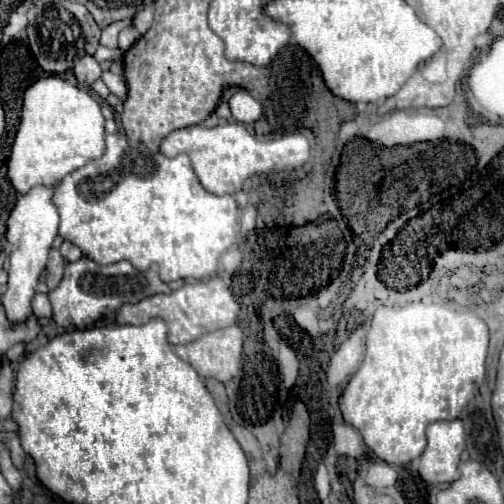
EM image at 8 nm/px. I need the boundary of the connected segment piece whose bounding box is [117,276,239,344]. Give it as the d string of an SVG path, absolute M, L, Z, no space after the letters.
M215 276L209 280L201 280L197 284L185 284L171 294L155 294L137 304L125 304L117 314L117 322L119 324L145 324L147 320L159 318L159 316L169 326L169 342L187 344L201 338L207 332L235 324L239 316L239 304L235 296L231 294L229 286L221 278Z

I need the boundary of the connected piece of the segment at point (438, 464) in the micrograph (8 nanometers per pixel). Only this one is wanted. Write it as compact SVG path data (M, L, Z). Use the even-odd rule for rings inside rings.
M461 420L433 422L427 428L427 448L421 454L419 474L429 484L445 484L459 478L459 458L465 450Z

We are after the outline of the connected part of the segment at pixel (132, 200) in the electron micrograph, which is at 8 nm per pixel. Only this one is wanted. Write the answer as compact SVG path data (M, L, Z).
M109 134L105 142L107 150L99 160L91 160L57 184L53 204L61 218L59 234L97 264L129 260L141 272L159 266L159 278L163 282L191 276L195 280L215 276L219 256L229 250L233 238L237 238L239 208L235 198L231 194L217 196L207 192L197 180L187 154L175 158L151 154L143 144L131 142L123 134Z

